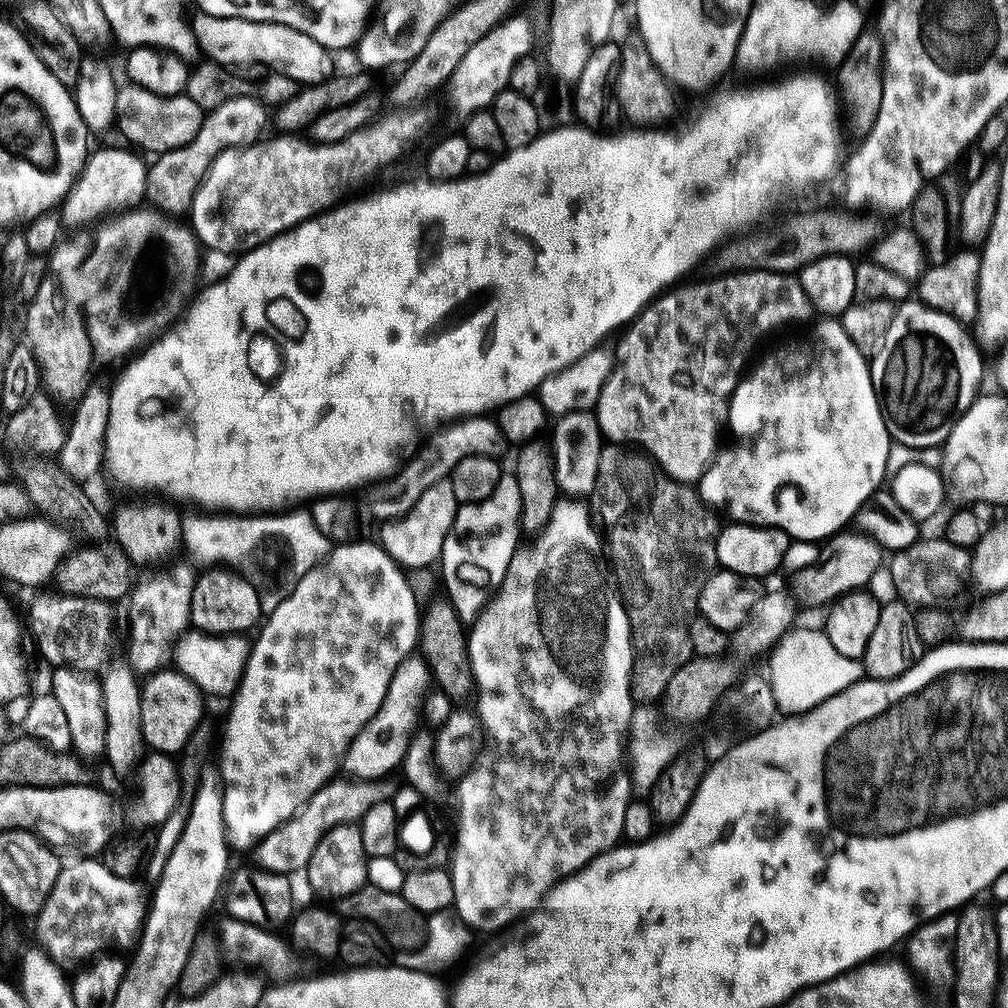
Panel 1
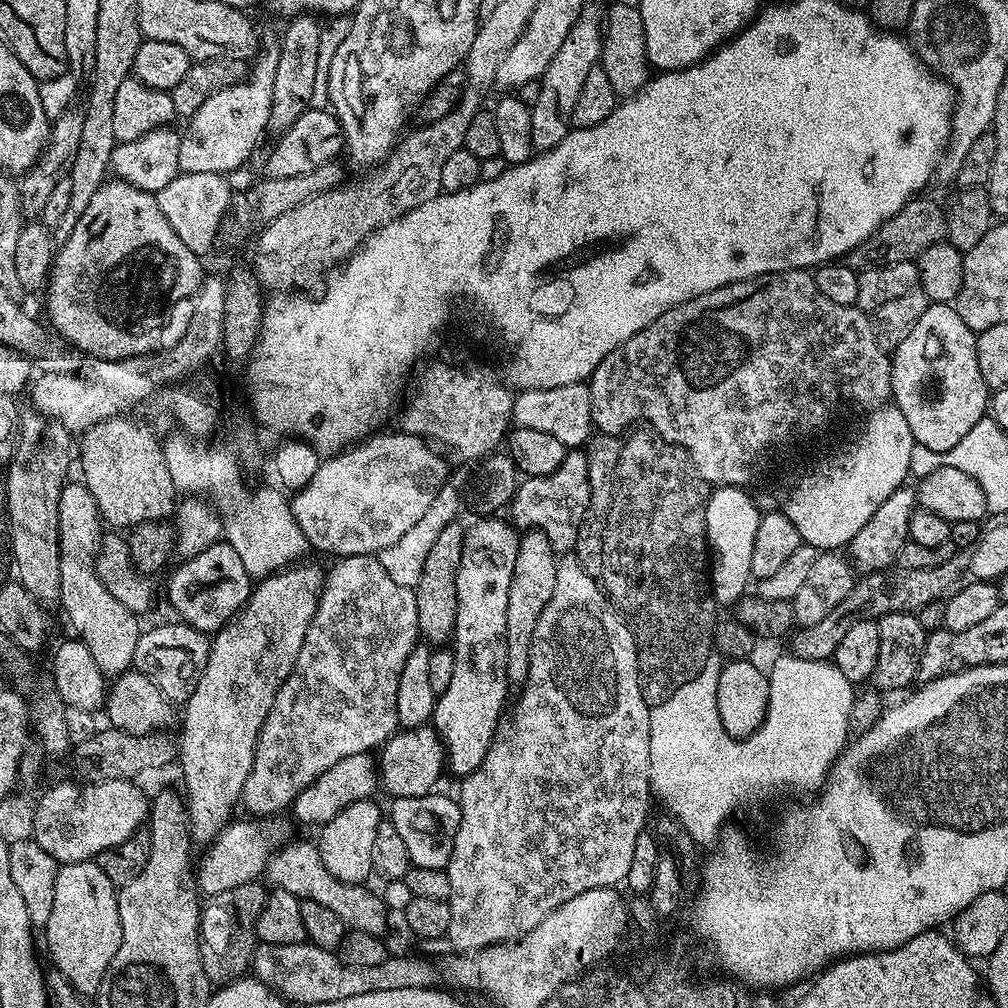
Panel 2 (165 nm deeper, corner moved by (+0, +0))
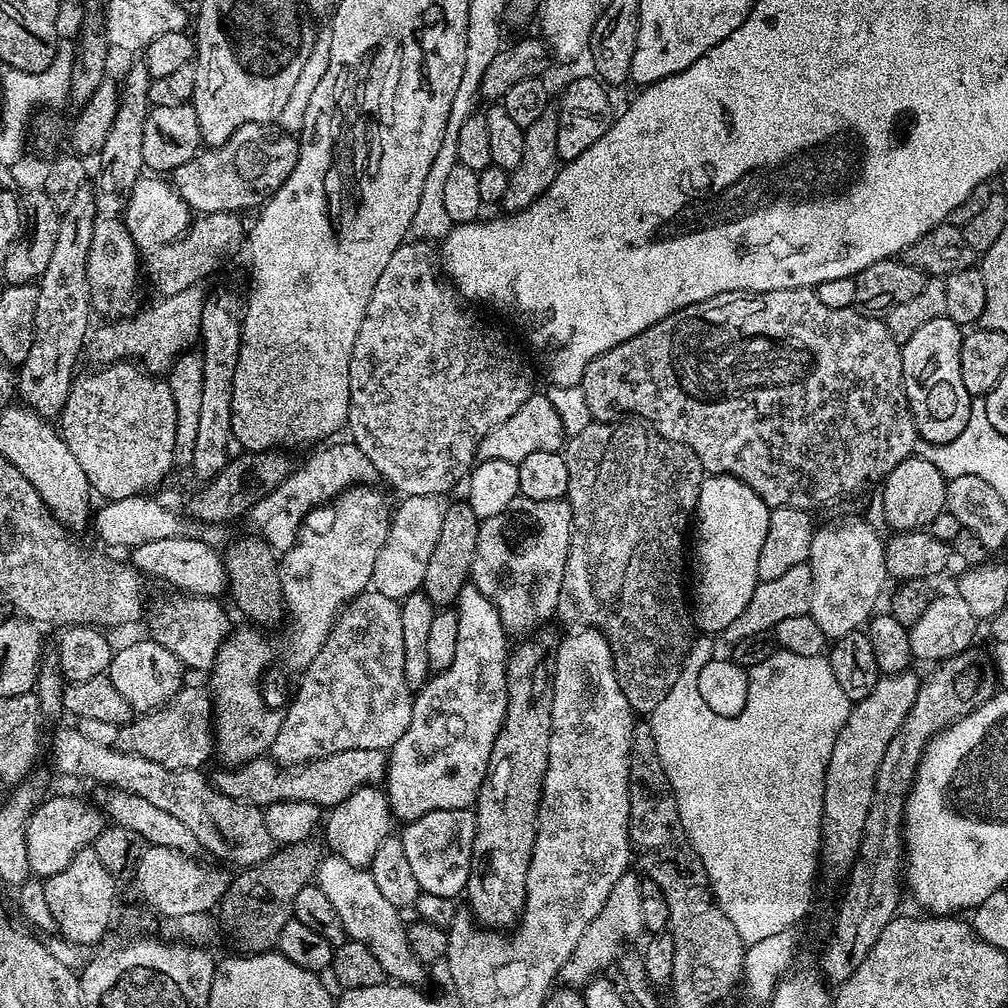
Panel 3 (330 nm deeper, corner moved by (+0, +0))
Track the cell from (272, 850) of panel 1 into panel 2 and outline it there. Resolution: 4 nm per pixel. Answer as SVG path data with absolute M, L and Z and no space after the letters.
M237 819L212 841L207 849L208 857L195 869L194 880L199 891L205 897L222 894L222 890L234 890L234 886L242 886L259 881L265 875L268 860L278 846L285 843L286 837L280 828L271 828L271 823L257 822L255 819Z

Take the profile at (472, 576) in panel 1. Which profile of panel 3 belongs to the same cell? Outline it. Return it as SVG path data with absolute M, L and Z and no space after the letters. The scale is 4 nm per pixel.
M471 582L458 594L454 607L458 614L458 650L454 653L454 662L450 662L445 672L435 673L415 693L410 726L406 726L406 734L402 734L388 752L388 804L392 807L393 817L400 822L417 820L422 818L422 814L434 810L472 808L486 778L494 738L498 738L498 730L506 718L506 666L510 637L502 626L498 610L494 602L490 602L490 598L486 598L486 594Z

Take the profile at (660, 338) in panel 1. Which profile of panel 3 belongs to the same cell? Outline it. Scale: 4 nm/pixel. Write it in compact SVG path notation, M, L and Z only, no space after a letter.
M810 288L723 292L694 306L686 306L662 318L662 322L654 322L650 330L642 330L642 334L634 334L634 338L626 338L626 342L614 346L614 350L606 350L594 358L590 366L586 366L586 374L582 374L579 386L586 396L593 421L615 421L631 414L650 424L654 430L658 430L658 434L674 442L682 442L682 446L690 446L690 450L698 454L698 462L702 462L705 473L733 476L750 486L750 490L754 490L754 494L758 494L769 509L790 506L794 510L815 513L816 508L824 508L858 491L863 484L879 485L888 477L890 470L898 466L898 462L917 451L918 433L904 389L900 349L901 345L890 334L883 319L863 316L855 307L830 310L830 306L818 302L815 291Z

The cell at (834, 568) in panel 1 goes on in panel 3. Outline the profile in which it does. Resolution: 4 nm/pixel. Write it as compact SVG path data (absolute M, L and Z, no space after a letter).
M913 454L907 456L882 482L884 493L880 496L880 508L884 511L884 520L892 527L893 533L897 532L914 532L917 530L927 529L938 518L940 512L946 508L946 490L948 489L948 480L945 473L938 470L938 466L924 454Z

